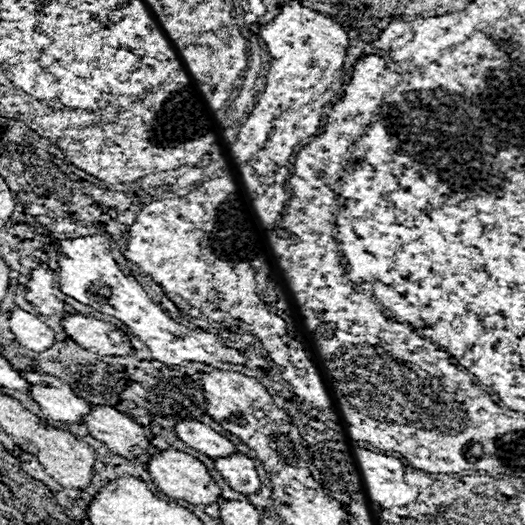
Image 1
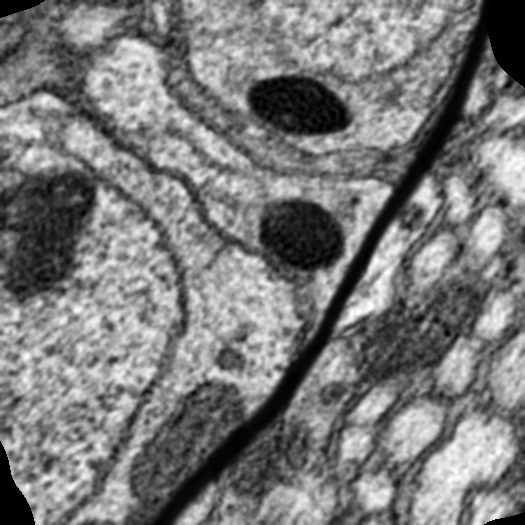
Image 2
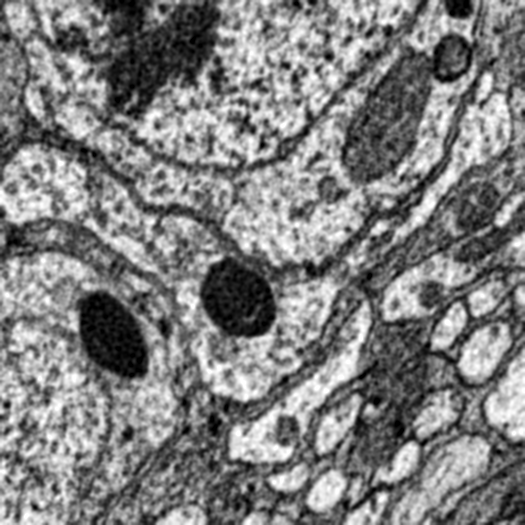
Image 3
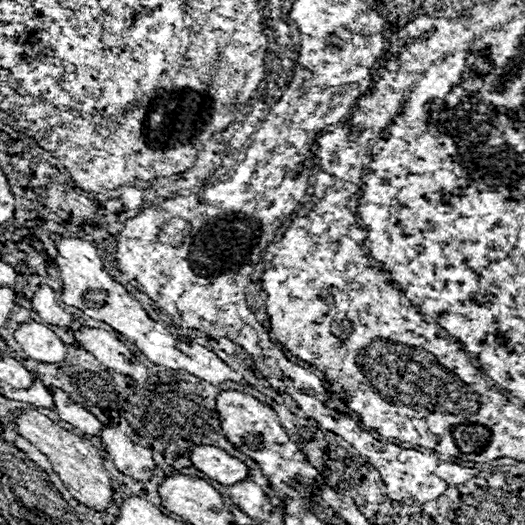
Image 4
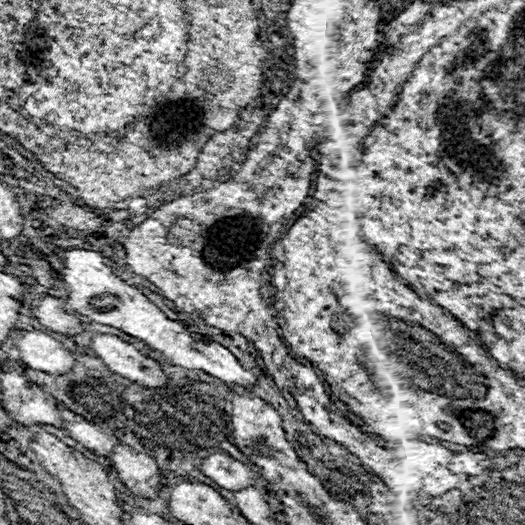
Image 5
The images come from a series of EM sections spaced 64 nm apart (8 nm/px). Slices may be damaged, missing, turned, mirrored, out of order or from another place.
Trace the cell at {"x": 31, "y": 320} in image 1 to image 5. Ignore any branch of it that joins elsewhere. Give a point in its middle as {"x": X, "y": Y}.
{"x": 40, "y": 350}

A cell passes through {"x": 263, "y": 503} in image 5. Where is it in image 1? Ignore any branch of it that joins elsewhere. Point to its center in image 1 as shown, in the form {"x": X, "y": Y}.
{"x": 238, "y": 470}

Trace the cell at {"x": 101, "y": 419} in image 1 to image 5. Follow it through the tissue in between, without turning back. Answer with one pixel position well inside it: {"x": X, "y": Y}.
{"x": 140, "y": 473}

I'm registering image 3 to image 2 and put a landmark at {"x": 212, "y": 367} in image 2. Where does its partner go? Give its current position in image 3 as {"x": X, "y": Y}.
{"x": 330, "y": 169}

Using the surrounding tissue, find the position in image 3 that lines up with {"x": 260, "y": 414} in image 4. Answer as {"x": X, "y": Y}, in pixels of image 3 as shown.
{"x": 408, "y": 276}

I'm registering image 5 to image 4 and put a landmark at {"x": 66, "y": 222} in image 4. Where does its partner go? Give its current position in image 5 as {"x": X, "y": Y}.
{"x": 72, "y": 237}

